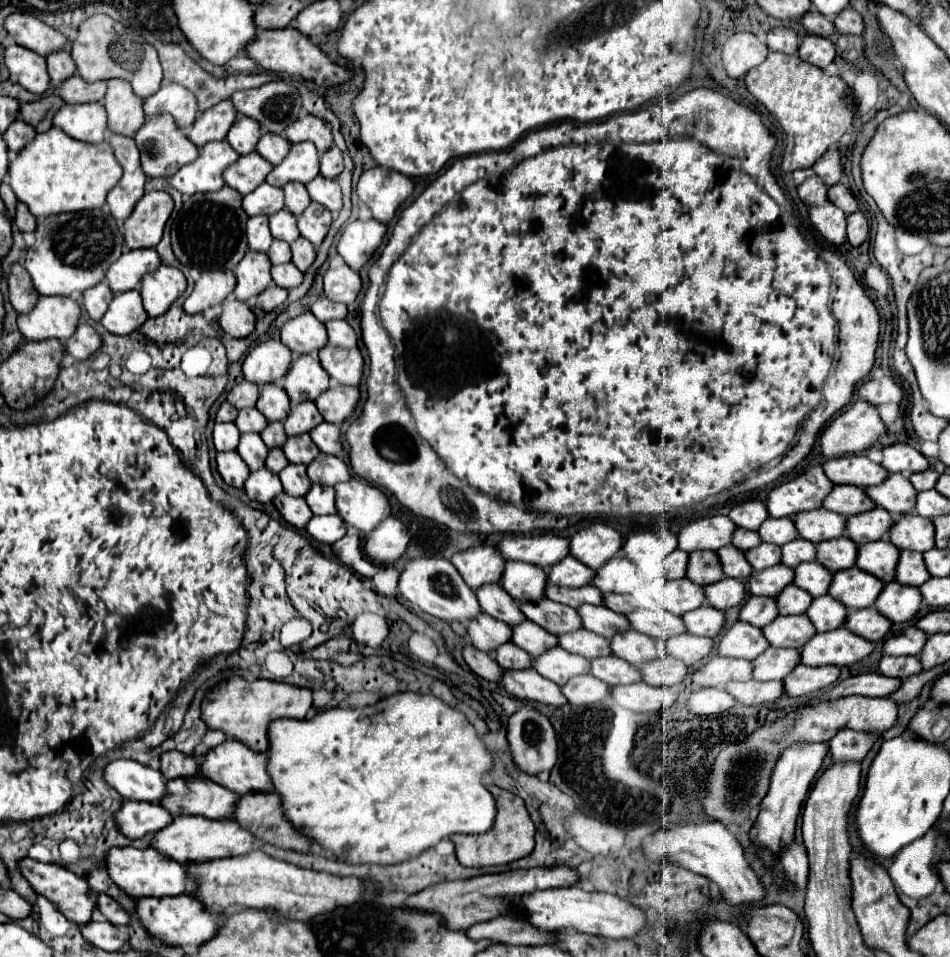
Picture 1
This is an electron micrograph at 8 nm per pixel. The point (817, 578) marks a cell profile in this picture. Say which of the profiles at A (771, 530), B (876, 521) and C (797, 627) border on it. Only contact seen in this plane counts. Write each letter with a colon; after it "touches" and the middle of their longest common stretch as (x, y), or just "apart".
A: apart
B: apart
C: apart

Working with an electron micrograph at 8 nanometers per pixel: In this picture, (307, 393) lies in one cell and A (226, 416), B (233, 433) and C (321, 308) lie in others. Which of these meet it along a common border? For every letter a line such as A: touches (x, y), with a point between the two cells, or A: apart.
A: apart
B: apart
C: apart

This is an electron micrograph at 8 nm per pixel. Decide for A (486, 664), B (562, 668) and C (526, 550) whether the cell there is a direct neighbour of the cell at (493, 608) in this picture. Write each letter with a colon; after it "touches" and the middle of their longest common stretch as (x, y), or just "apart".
A: apart
B: apart
C: apart

